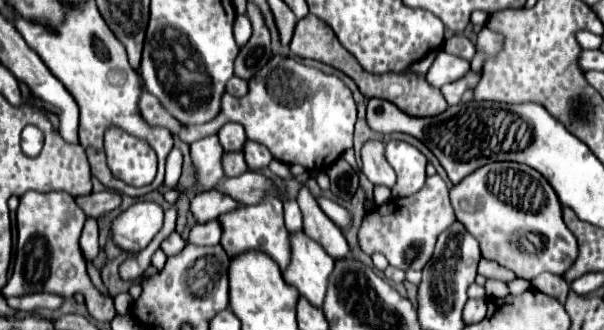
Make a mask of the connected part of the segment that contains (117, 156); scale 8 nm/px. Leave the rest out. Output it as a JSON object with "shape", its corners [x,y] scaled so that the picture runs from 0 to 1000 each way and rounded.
{"shape":[[[179,382],[172,400],[172,442],[179,503],[192,539],[219,564],[242,564],[255,545],[260,473],[252,448],[245,448],[245,430],[192,382]]]}

